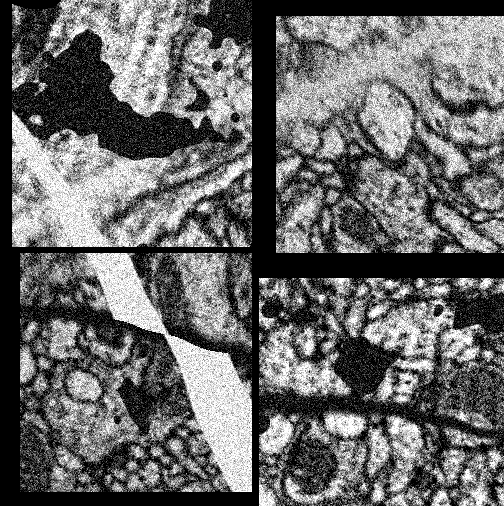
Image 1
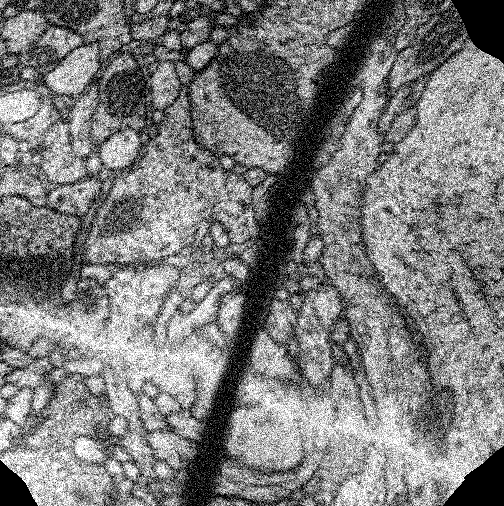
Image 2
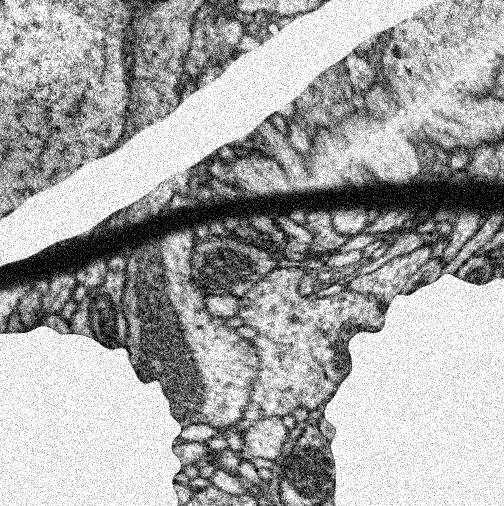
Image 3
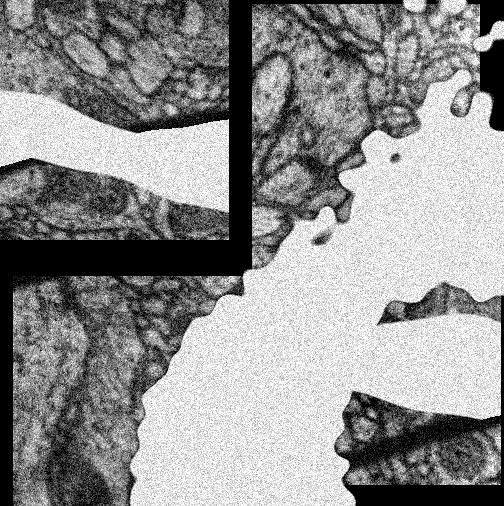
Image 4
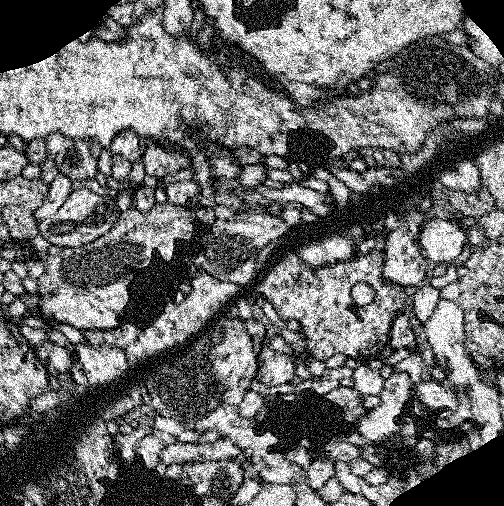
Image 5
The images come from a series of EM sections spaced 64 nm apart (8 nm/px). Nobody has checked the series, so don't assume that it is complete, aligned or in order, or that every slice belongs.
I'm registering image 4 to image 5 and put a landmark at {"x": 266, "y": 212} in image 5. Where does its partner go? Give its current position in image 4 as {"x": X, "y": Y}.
{"x": 193, "y": 291}

